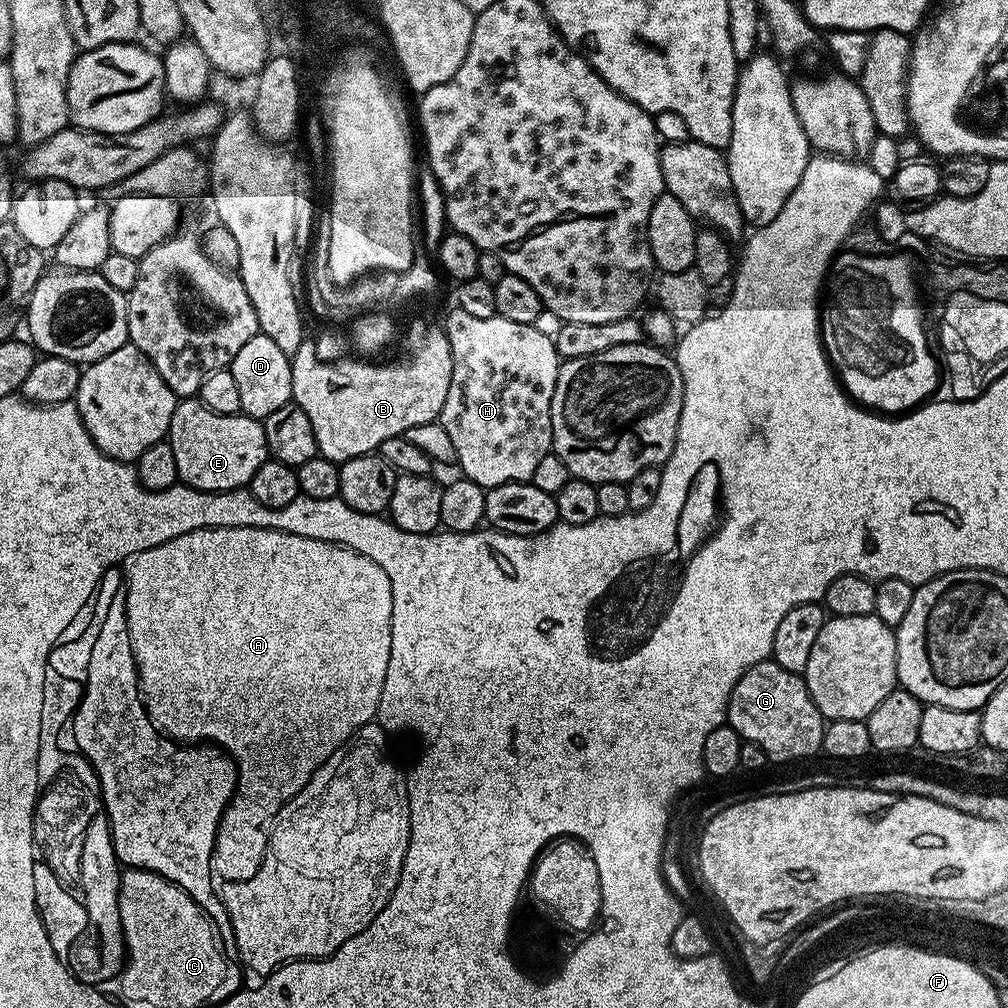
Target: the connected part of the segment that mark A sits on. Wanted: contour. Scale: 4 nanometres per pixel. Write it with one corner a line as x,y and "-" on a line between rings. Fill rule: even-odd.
203,528
202,530
190,530
190,534
178,534
178,538
170,538
170,542
162,542
162,546
156,546
153,552
144,551
143,554
138,553
126,558
123,572
128,641
132,647
132,656
136,660
136,678
140,686
140,701
144,708
150,710
154,730
158,730
160,735
166,735
178,742
199,743
206,750
226,754
233,763
233,781
236,784
236,793
232,795
232,801
222,814
220,821
223,824
236,824
236,828
244,828
244,824
248,824
248,816
269,816
272,821
275,820
276,815
280,812
280,807
288,800
294,799
303,790
306,782
310,782
310,778
328,761
334,754
334,750
338,750
348,743
364,724
373,723
376,708
380,704
382,682
386,682
386,666
390,666
390,638
392,637
390,578
386,578
386,570
382,570
382,566
378,566
378,562
370,562
370,558
349,548
343,548
341,544
318,542
318,538
302,538
298,534
286,534
282,530
274,530
273,528

